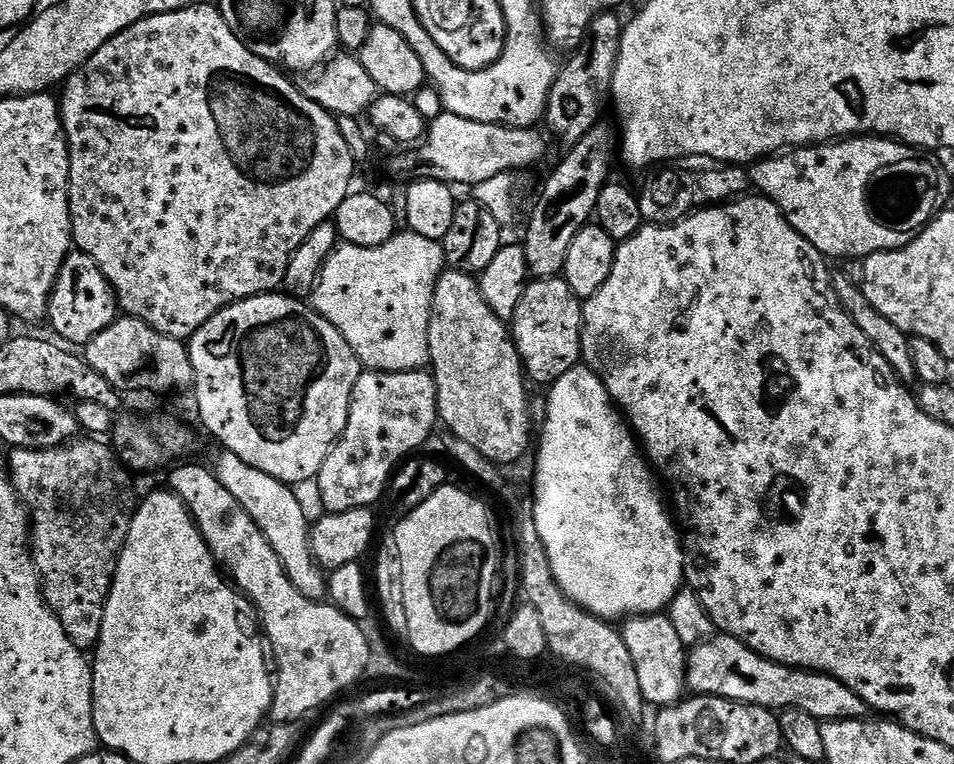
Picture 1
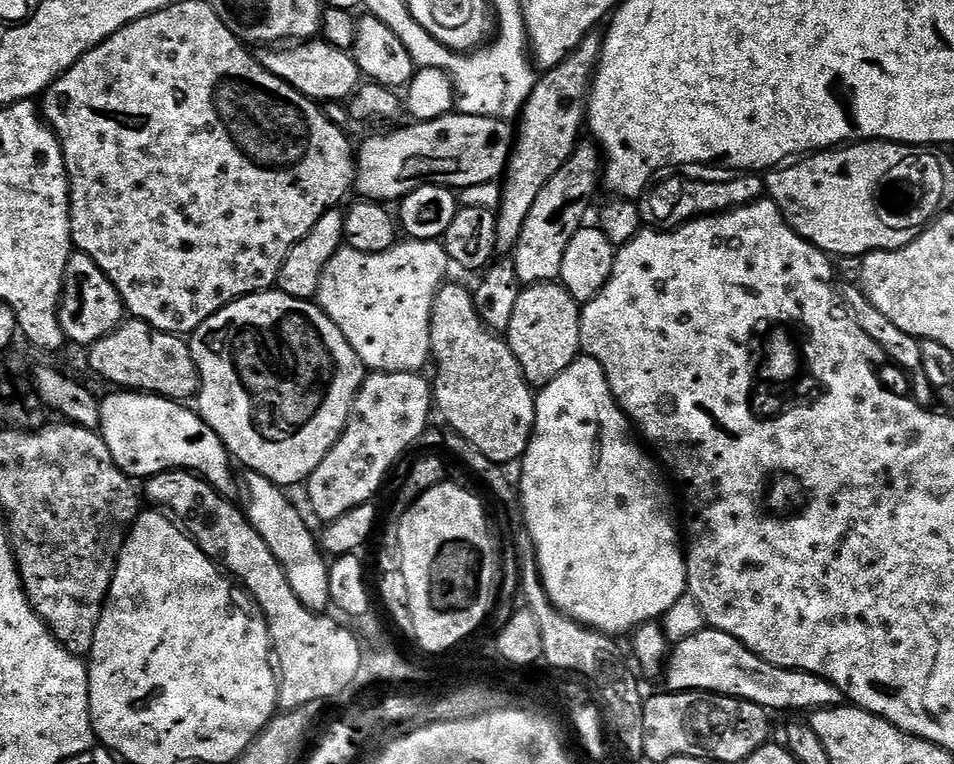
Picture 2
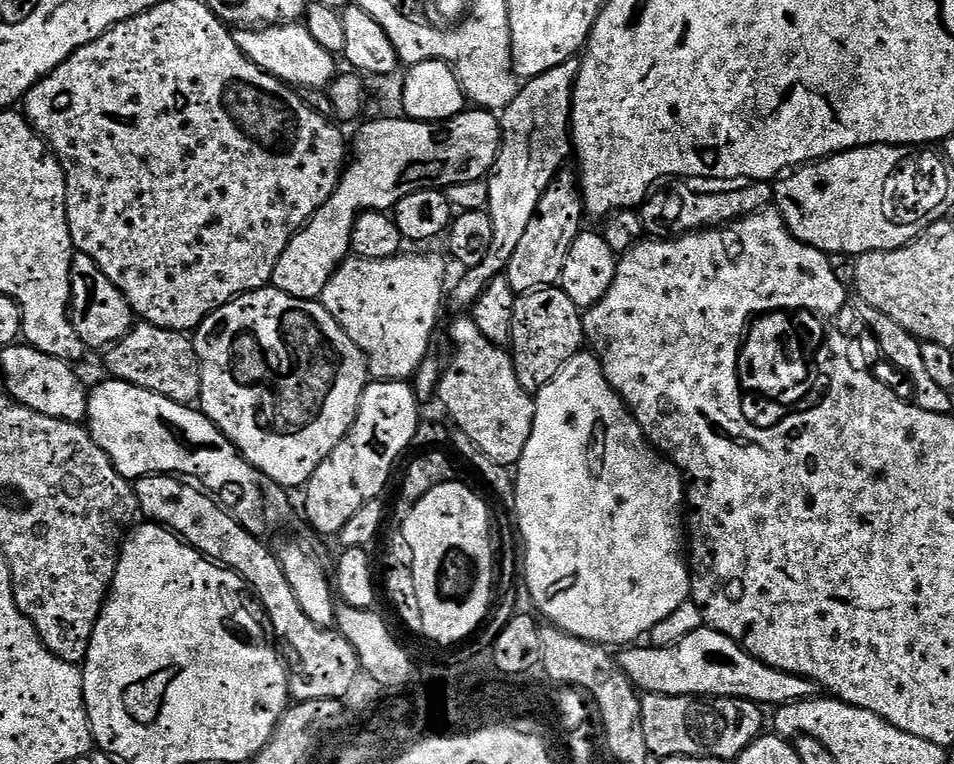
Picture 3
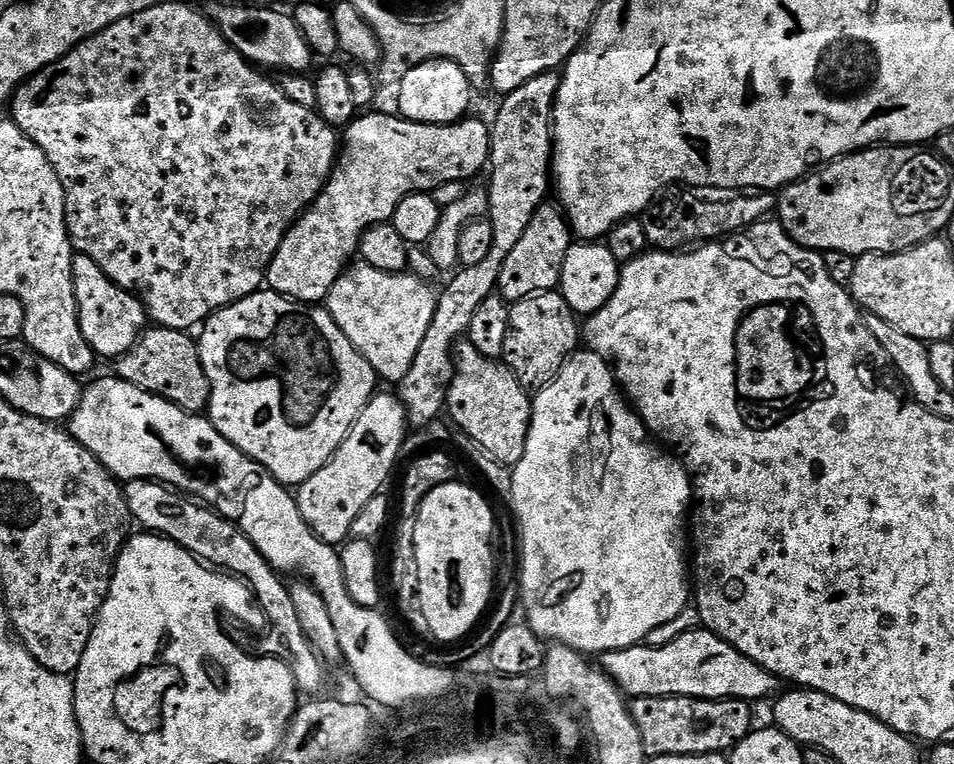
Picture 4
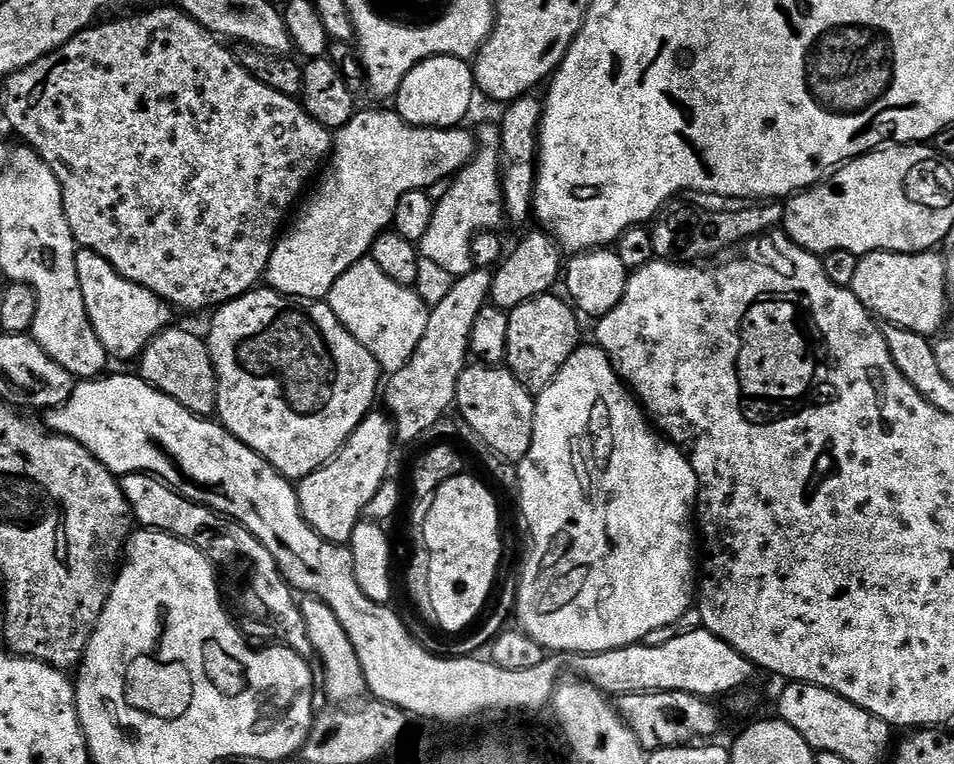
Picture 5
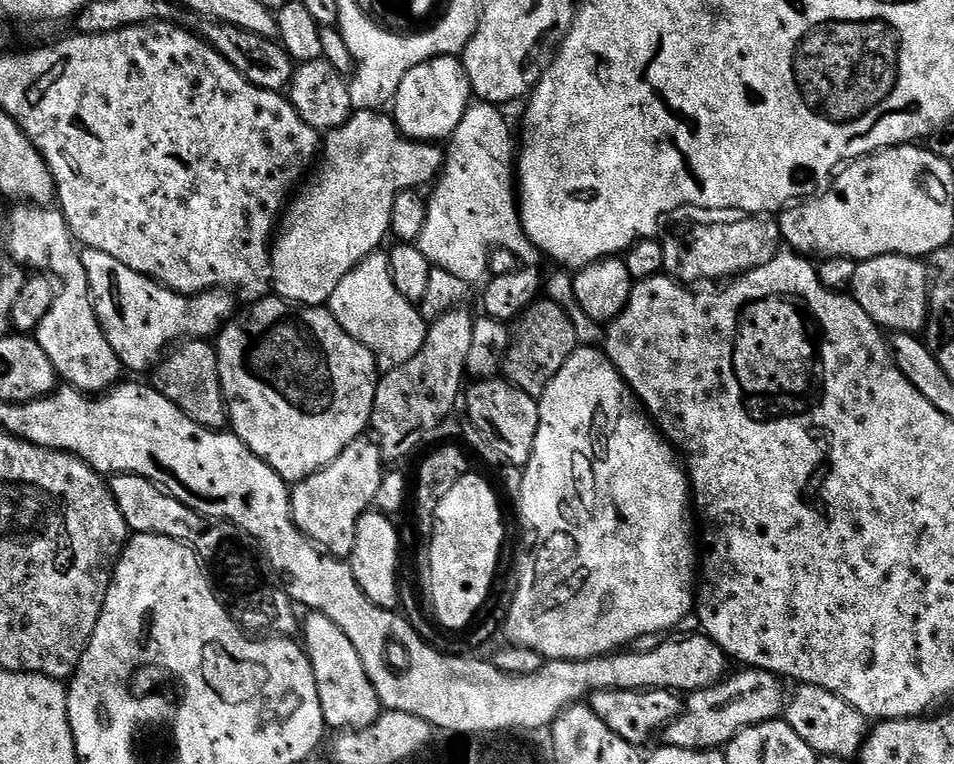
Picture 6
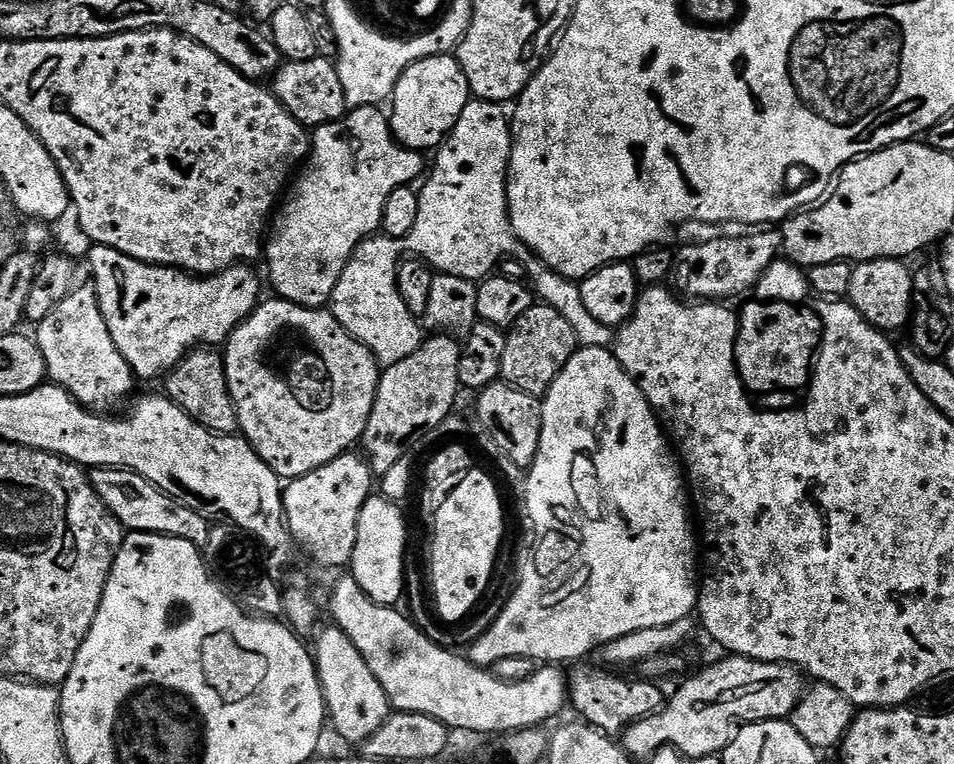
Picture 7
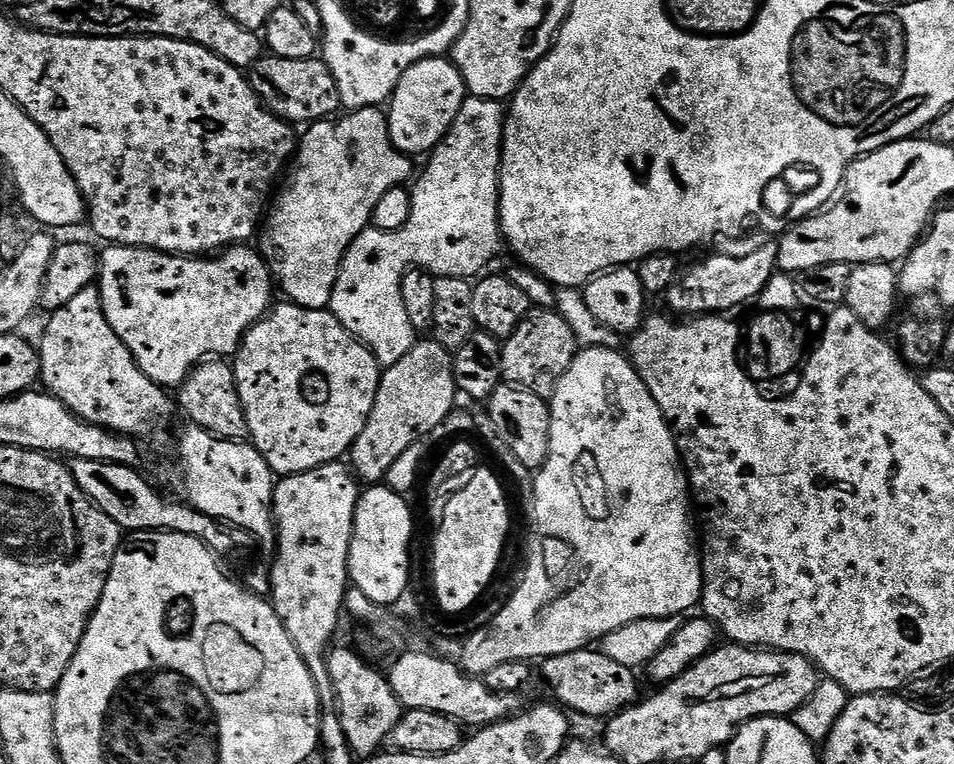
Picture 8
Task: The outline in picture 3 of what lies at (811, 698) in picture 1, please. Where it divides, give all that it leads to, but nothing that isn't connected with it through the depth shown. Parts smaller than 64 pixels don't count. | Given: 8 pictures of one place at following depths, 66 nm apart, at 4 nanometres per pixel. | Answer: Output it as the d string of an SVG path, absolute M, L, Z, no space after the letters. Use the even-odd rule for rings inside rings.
M707 626L699 628L694 634L686 634L682 642L665 648L653 648L651 646L628 646L619 653L620 668L630 678L630 682L644 694L666 694L667 696L733 696L743 700L752 700L761 706L779 706L789 704L795 700L809 700L817 695L817 685L807 680L805 676L795 676L789 672L783 672L777 668L771 668L754 658L745 650L739 648L730 638L723 636L721 632L715 632Z

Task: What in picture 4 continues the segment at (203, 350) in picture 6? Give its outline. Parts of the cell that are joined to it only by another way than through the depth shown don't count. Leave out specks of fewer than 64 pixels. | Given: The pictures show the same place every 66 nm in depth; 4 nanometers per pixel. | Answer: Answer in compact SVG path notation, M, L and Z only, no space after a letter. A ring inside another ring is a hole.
M149 327L136 345L115 361L115 375L150 394L161 396L182 410L193 414L203 413L210 402L210 382L202 366L197 341L190 337L188 332L173 328Z

